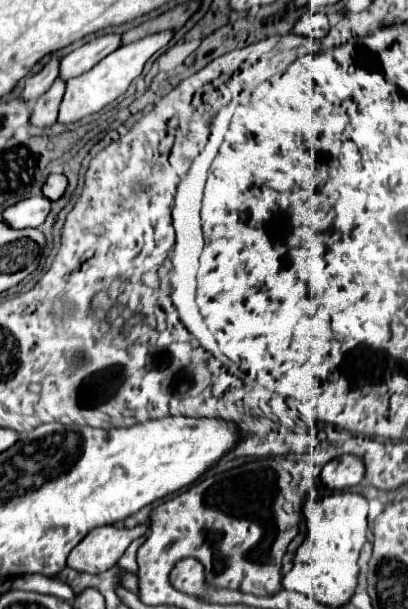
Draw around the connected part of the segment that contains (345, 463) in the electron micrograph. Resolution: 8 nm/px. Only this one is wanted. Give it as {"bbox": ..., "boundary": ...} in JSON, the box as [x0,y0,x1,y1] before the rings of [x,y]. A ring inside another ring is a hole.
{"bbox":[321,455,363,489],"boundary":[[[341,455],[335,457],[333,461],[329,461],[323,467],[321,479],[329,489],[345,489],[345,487],[353,487],[363,479],[363,461],[359,461],[359,457],[355,455]]]}

